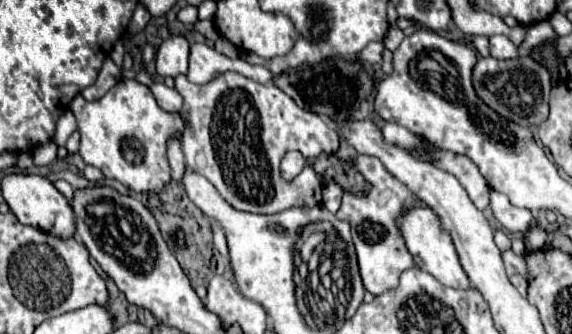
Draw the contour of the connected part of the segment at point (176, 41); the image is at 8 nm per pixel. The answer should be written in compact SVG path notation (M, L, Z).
M173 34L169 36L157 50L157 72L165 78L165 76L179 76L179 74L187 74L187 60L189 60L189 42L179 36Z

